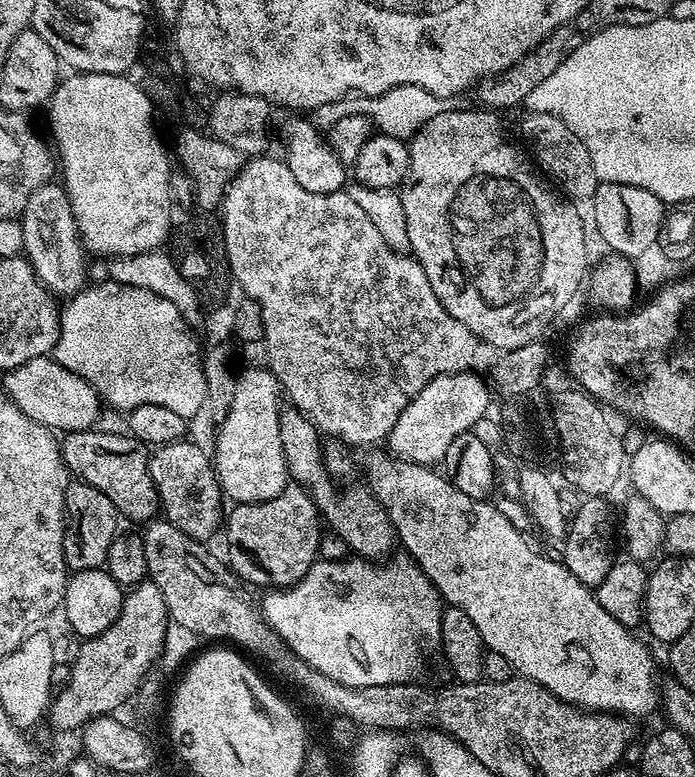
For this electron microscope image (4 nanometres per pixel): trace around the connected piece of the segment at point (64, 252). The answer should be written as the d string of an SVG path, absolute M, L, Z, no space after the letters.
M45 182L34 190L34 194L30 194L30 202L26 202L19 217L24 235L23 255L32 263L36 277L49 292L60 298L68 298L77 291L76 280L84 276L86 253L80 243L80 231L76 228L70 198L59 183L52 183Z

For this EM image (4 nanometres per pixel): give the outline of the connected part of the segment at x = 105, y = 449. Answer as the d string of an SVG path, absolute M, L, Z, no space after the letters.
M89 430L86 432L70 432L60 440L60 453L64 459L64 464L68 467L69 473L75 479L85 480L90 486L102 490L114 502L117 513L128 520L140 520L147 522L157 515L160 507L160 499L156 493L156 483L152 481L152 470L148 466L149 453L139 447L131 448L128 444L123 444L112 432L96 432Z

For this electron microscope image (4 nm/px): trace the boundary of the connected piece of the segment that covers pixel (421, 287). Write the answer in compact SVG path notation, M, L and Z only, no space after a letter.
M268 154L257 155L247 161L248 165L233 178L224 192L224 205L218 211L218 219L224 230L224 245L228 255L228 266L233 281L240 283L243 295L249 300L256 300L262 310L264 323L263 347L268 347L267 367L280 384L283 395L289 396L291 403L299 408L308 421L325 437L336 436L351 446L358 444L376 444L387 441L394 430L394 422L406 410L408 403L422 391L431 379L450 372L467 372L473 367L472 359L476 356L476 336L472 328L462 326L458 318L454 318L438 302L422 266L411 255L396 252L386 242L382 242L382 234L378 234L374 222L366 218L366 213L359 208L358 202L341 190L334 194L310 194L302 186L298 186L294 174L290 174L287 163L283 159L271 160Z

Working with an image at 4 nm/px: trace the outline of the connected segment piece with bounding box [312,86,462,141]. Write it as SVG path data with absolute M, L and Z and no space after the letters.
M400 86L380 96L352 96L343 100L335 100L313 111L314 122L321 129L332 128L335 123L356 114L362 114L373 123L373 127L381 134L407 141L415 136L426 122L444 112L455 112L462 106L460 98L455 96L441 97L430 94L424 87Z

